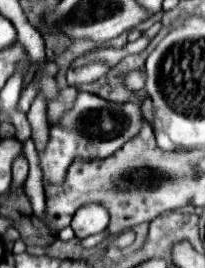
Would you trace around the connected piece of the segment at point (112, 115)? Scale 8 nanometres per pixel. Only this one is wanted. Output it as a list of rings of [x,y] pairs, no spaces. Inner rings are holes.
[[[78,92],[74,108],[64,114],[64,118],[50,128],[50,142],[44,152],[40,152],[40,166],[44,180],[62,180],[66,168],[74,158],[108,158],[112,152],[122,148],[132,140],[142,128],[142,108],[138,102],[110,102],[96,94]]]

